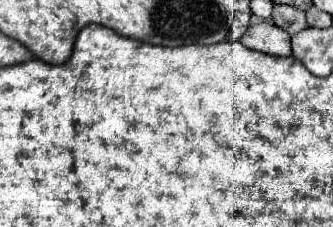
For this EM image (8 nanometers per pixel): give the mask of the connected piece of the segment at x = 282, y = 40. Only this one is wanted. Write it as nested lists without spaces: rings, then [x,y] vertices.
[[[270,21],[250,25],[246,29],[246,33],[242,35],[240,43],[246,45],[248,49],[262,51],[262,53],[276,55],[276,57],[290,57],[292,55],[290,35]]]

